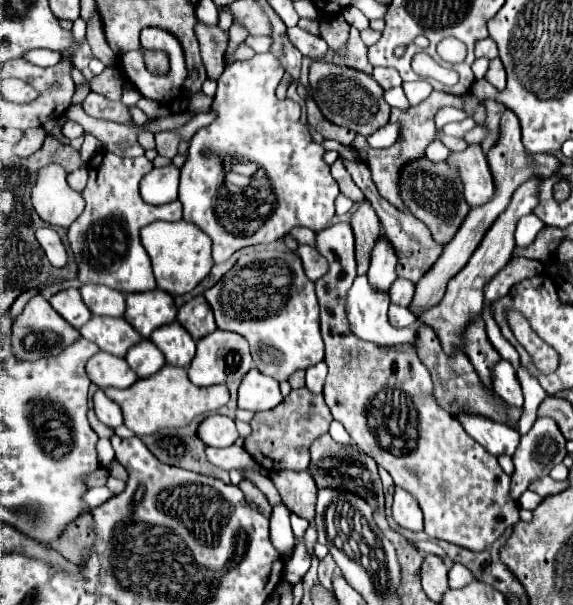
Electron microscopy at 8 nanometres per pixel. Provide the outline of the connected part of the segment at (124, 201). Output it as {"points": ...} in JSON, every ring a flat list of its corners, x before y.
{"points":[[100,151,88,165,88,183,82,191,86,207,68,227,68,243,78,265,82,283,98,283,120,293,140,293,156,289,150,257,140,243,140,229,152,221,180,221,182,203,148,205,140,203,136,181,136,165,140,159,124,159,110,151]]}

